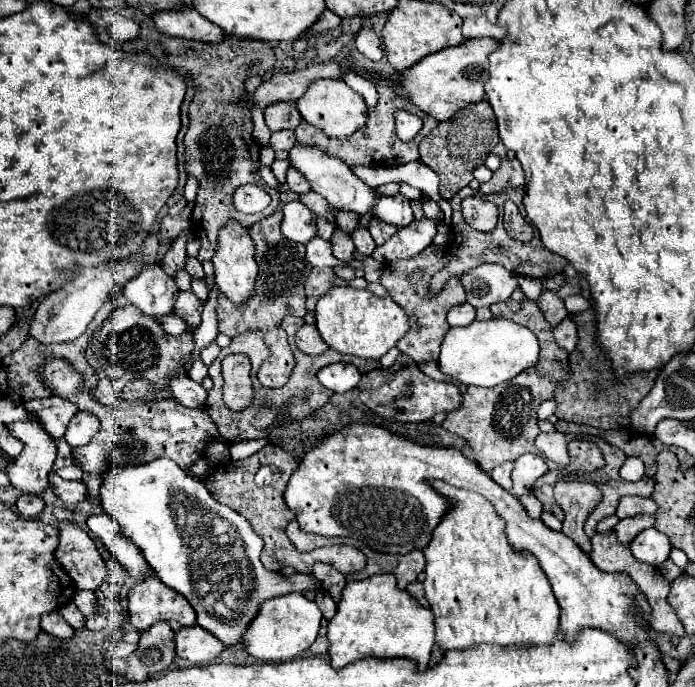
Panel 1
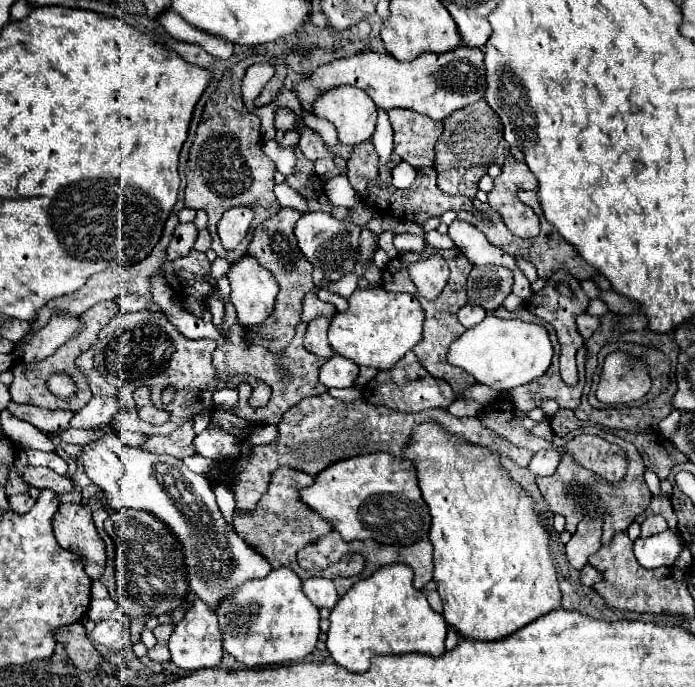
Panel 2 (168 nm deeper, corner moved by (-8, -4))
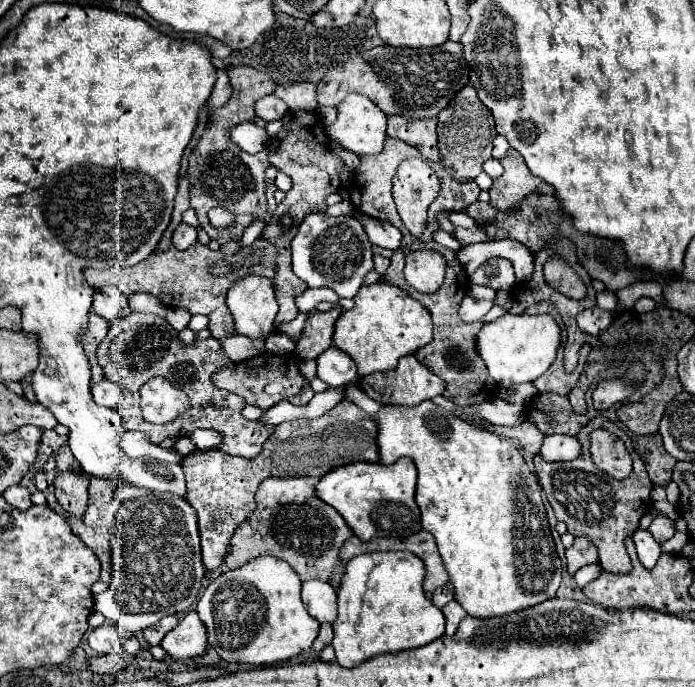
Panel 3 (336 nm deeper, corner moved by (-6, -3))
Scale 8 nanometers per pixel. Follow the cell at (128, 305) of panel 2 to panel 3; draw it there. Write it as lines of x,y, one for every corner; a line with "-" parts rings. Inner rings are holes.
102,287
102,289
98,289
94,293
92,309
94,309
94,313
98,313
100,317
104,317
110,323
130,315
128,297
116,287

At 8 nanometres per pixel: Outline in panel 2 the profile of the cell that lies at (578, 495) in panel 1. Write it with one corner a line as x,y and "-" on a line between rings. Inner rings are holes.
584,518
578,524
576,534
570,538
566,544
566,556
572,568
582,570
582,566
588,562
588,556
600,550
600,536
602,536
602,526
600,518

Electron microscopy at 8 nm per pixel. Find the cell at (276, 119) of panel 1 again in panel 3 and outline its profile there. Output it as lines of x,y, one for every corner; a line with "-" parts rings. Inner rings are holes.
266,95
256,103
256,115
264,121
282,119
286,113
288,113
288,105
276,95

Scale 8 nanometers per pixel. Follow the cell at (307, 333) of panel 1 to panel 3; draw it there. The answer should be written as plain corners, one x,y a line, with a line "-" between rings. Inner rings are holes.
332,307
330,311
312,311
298,339
296,355
302,359
316,359
320,353
324,353
324,349
332,347
334,323
340,313
340,307

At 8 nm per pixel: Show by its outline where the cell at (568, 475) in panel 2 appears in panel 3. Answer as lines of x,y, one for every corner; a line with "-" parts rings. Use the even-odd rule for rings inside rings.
618,435
624,443
626,443
626,449
630,451
632,459
634,459
634,469
632,469
632,475
622,479
622,481
614,481
612,477
608,477
606,473
598,471
598,467
590,461
590,453
588,449
582,445
582,453
574,459
574,461
568,461
568,463
544,463
540,455
534,457
534,471
538,475
538,481
556,513
556,519
558,521
564,521
568,525
568,533
572,533
574,537
580,537
580,535
586,535
590,537
590,541
598,547
598,557
600,557
600,565
612,573
628,573
630,571
630,557
624,549
624,537
630,537
636,529
638,529
638,523
640,523
640,517
650,509
652,501
650,501
650,491
652,491
652,483
648,479
648,473
646,473
646,467
644,467
644,461
638,457
638,453
634,451
630,443
630,437
628,435

